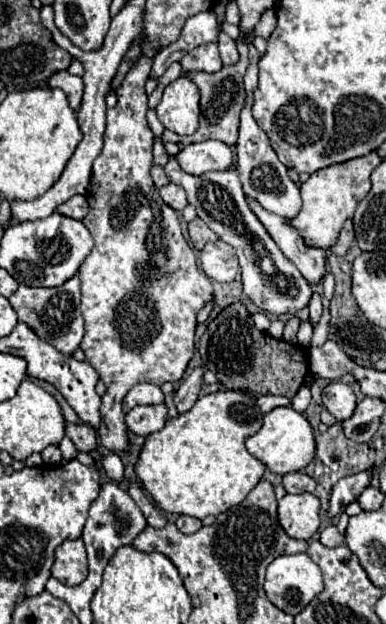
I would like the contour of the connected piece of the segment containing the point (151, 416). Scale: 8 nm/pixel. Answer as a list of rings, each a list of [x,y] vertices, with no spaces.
[[[151,404],[151,406],[139,406],[127,412],[125,424],[127,430],[137,436],[149,436],[163,428],[167,422],[167,406],[165,404]]]

